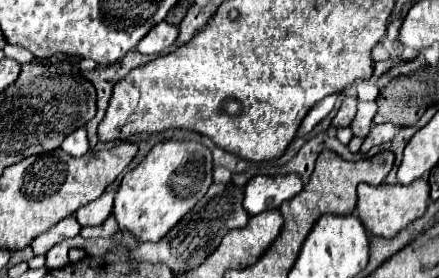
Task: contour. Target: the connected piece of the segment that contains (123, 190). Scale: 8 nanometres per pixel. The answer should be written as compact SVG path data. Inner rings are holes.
M162 139L158 141L150 153L130 169L116 191L114 199L114 217L120 225L120 229L132 231L140 241L160 241L194 205L196 201L208 191L210 187L210 169L212 169L212 153L210 149L200 141L186 141L186 139Z

